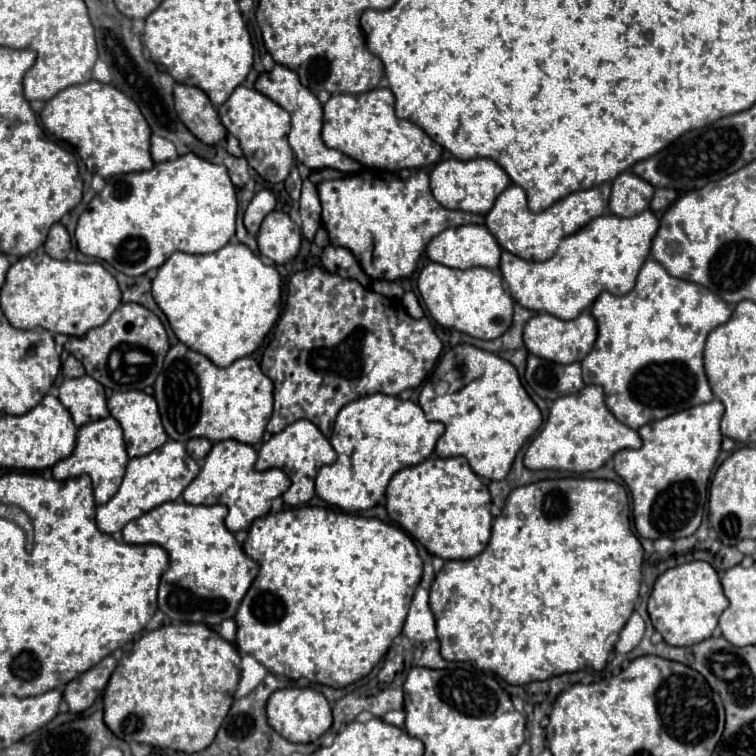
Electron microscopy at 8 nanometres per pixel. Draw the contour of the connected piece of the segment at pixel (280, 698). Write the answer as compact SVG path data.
M286 687L274 691L266 703L266 713L270 727L292 743L312 743L332 725L330 703L320 691L310 687Z

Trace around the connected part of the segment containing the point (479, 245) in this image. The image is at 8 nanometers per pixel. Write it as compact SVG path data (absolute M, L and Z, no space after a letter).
M460 225L444 229L428 243L426 249L430 261L454 269L498 269L500 253L502 249L486 225Z

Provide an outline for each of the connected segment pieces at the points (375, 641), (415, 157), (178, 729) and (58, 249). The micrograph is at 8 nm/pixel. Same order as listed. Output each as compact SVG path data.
M310 505L288 507L278 513L268 513L264 517L256 519L252 523L252 527L248 529L248 539L244 541L244 553L260 565L260 573L254 579L252 587L248 589L248 593L236 613L236 623L238 623L236 645L238 645L238 649L252 655L274 675L288 675L290 679L306 677L312 683L320 683L320 685L328 685L328 687L336 687L336 689L346 687L362 677L366 677L374 669L374 665L386 655L394 637L398 637L402 631L402 625L404 625L404 619L406 619L406 613L410 607L410 599L422 579L422 559L418 557L418 549L412 543L410 535L402 527L384 523L374 517L362 517L362 515L336 511L330 507L310 507Z
M372 89L360 95L332 95L324 105L322 139L326 147L338 149L364 167L400 171L428 167L438 163L442 147L436 145L416 123L394 115L394 93L390 89Z
M204 623L164 625L160 629L144 633L120 659L104 691L104 723L116 737L124 741L138 741L152 747L158 745L184 753L196 753L206 749L214 741L218 727L230 711L238 681L240 653L216 631L212 631Z
M54 223L48 233L48 241L44 243L44 251L54 259L66 259L70 253L70 235L62 223Z

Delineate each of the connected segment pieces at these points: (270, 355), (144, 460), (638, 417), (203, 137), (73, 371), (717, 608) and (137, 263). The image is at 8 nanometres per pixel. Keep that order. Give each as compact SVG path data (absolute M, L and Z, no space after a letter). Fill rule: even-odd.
M312 267L292 275L288 283L286 309L274 327L274 337L262 355L262 371L274 381L274 413L268 421L268 431L278 433L282 427L298 419L310 419L326 437L332 435L338 411L360 397L372 393L398 395L418 387L432 371L442 341L434 333L426 317L412 319L404 305L396 299L386 299L374 291L366 291L356 279L330 275L322 267Z
M168 439L162 447L158 447L156 451L142 455L142 457L134 457L130 459L128 467L126 467L126 475L124 481L118 489L118 493L104 505L98 505L96 509L96 523L98 529L102 533L116 533L122 531L126 523L130 523L132 519L138 519L140 515L144 515L146 511L168 503L168 501L176 501L182 491L196 479L196 475L200 473L198 463L186 453L184 443Z
M648 259L636 287L622 297L604 291L594 301L592 315L598 321L598 339L582 361L582 375L584 383L604 389L606 407L618 421L640 429L650 421L714 399L702 363L704 343L708 333L732 315L732 307L718 295L668 275L658 261Z
M184 83L174 85L174 107L182 123L204 143L216 145L226 139L226 129L220 123L220 117L198 87L190 87Z
M68 357L64 363L62 363L62 375L64 377L82 377L84 375L84 367L82 363L76 359L76 357Z
M690 561L690 563L668 569L666 573L662 573L656 579L654 589L650 593L650 599L648 599L648 614L652 625L656 627L656 631L662 633L664 641L668 645L674 645L674 647L686 647L686 645L700 643L702 639L708 639L714 633L714 629L718 625L718 619L720 619L720 615L726 607L728 607L728 599L722 591L718 573L706 561Z
M188 153L174 161L156 163L150 171L110 177L106 187L90 201L78 219L78 249L88 257L110 263L124 275L136 277L144 275L148 269L160 267L174 251L204 255L222 249L236 233L236 211L236 187L232 185L226 167Z

